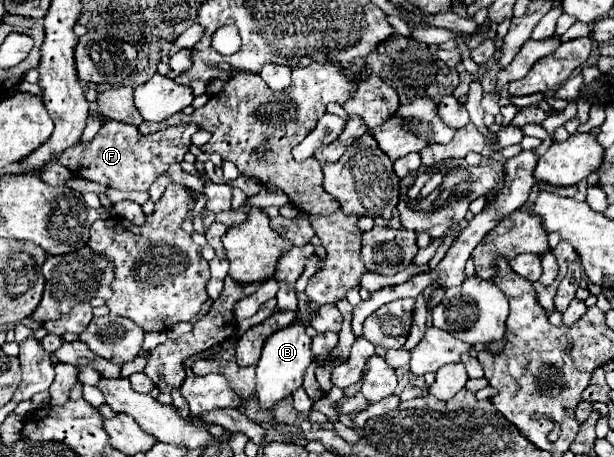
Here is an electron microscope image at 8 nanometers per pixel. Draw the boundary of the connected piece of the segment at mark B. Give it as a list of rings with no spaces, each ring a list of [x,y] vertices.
[[[299,300],[299,308],[297,308],[297,318],[295,322],[291,322],[289,326],[273,332],[261,350],[261,358],[257,364],[257,400],[261,404],[263,410],[269,410],[275,402],[283,400],[283,396],[293,394],[301,384],[303,384],[303,374],[307,370],[307,366],[313,360],[313,352],[311,352],[311,338],[305,334],[305,322],[311,322],[315,316],[317,308],[313,306],[313,302],[309,300]]]

